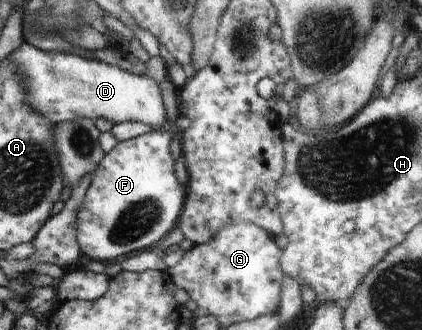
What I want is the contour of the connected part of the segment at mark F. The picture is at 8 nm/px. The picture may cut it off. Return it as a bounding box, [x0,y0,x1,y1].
[76,130,186,262]

